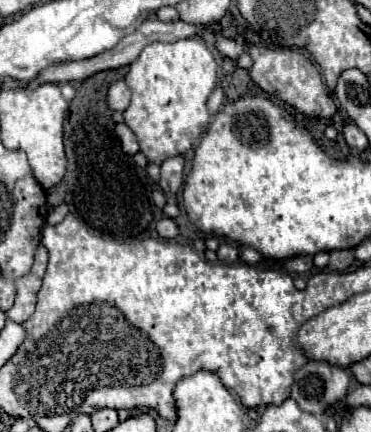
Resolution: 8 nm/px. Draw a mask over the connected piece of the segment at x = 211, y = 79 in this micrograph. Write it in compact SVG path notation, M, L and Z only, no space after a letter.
M189 37L173 43L151 43L129 65L125 83L131 89L131 103L123 111L123 121L135 133L135 139L141 147L141 153L147 157L147 161L163 163L169 157L185 155L207 129L211 119L207 111L207 97L217 85L217 61L209 51L207 43L199 37Z

